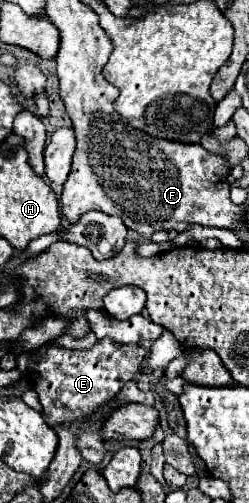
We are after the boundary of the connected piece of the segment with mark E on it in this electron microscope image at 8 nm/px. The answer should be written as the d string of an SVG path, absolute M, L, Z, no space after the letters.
M98 340L90 350L66 350L56 342L50 342L46 354L36 362L26 376L36 384L36 394L42 406L42 418L50 428L56 424L70 424L72 420L80 420L80 434L76 436L76 448L88 464L100 464L106 450L100 430L108 416L102 416L96 422L86 422L92 412L98 412L104 406L118 408L114 402L118 392L126 382L134 380L138 372L144 368L144 360L148 350L142 344L120 344L114 340Z

